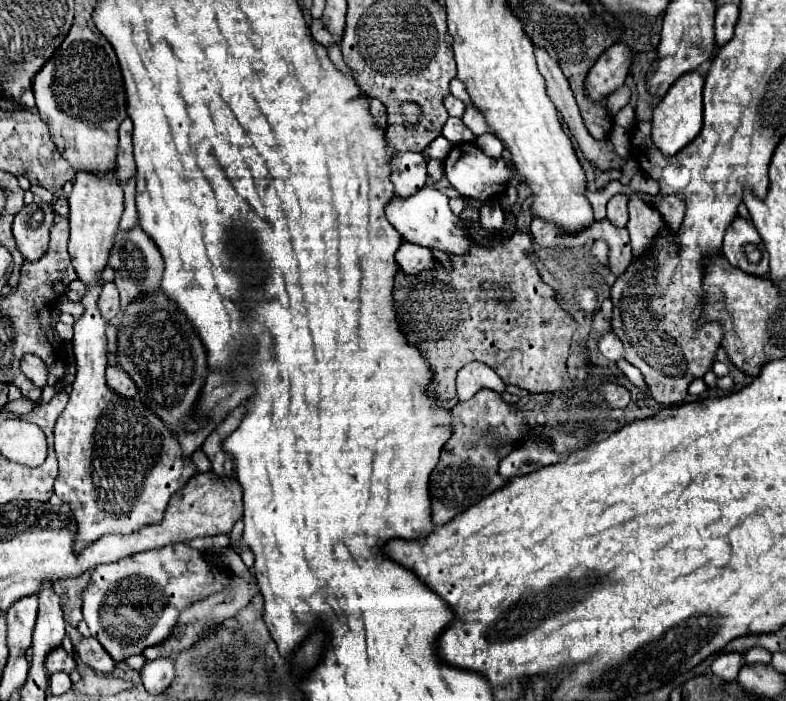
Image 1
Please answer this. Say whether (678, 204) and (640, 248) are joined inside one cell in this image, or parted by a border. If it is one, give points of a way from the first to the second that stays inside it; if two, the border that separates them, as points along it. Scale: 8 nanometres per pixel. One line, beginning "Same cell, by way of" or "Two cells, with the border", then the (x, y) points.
Two cells, with the border (647, 199), (648, 204), (651, 204), (661, 214), (663, 221), (666, 223), (667, 229)

